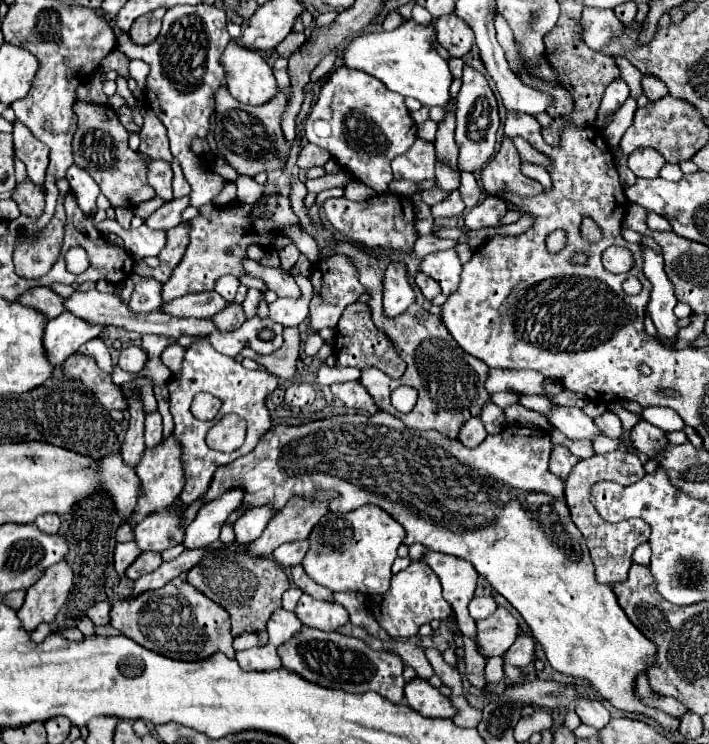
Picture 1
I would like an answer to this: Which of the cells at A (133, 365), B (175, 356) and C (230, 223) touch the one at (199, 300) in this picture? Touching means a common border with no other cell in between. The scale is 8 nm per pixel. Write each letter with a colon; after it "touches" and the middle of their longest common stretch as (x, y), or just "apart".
A: apart
B: apart
C: touches (188, 293)

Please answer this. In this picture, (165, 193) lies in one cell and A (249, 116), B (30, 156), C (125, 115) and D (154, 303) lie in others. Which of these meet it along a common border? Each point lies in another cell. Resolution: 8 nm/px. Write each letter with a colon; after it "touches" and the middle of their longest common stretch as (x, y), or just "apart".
A: apart
B: apart
C: apart
D: apart

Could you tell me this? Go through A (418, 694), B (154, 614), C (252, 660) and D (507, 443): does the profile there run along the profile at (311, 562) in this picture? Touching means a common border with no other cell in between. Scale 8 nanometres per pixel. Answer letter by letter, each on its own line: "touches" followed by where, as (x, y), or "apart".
A: apart
B: apart
C: apart
D: touches (381, 509)

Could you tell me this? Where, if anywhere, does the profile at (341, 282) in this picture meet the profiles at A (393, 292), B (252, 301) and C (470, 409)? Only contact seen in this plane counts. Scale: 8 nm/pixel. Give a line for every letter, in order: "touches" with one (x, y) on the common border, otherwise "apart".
A: apart
B: apart
C: touches (355, 267)

